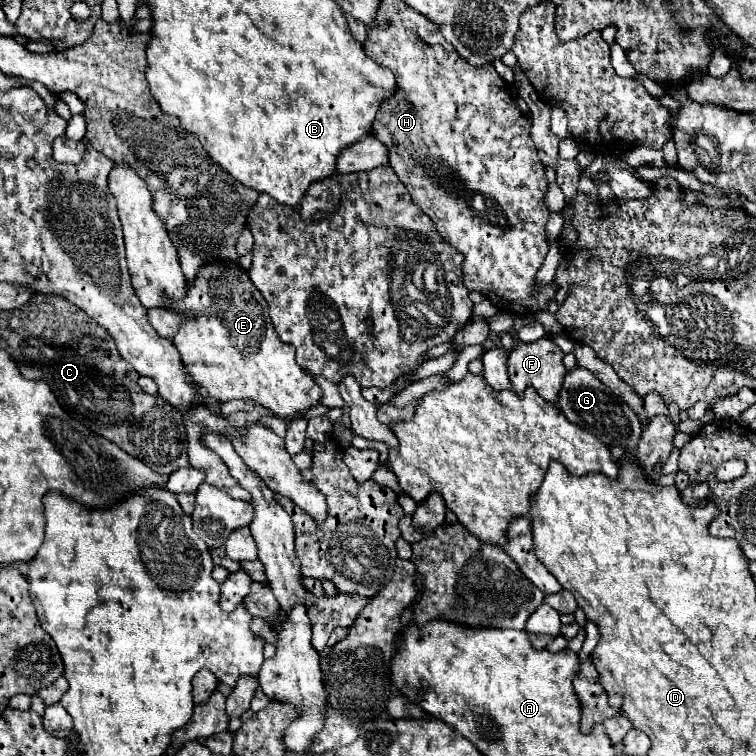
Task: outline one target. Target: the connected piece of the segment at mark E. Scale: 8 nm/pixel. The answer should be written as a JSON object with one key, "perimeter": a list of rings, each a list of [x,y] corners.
{"perimeter":[[[218,260],[202,264],[196,278],[188,282],[184,300],[172,304],[170,310],[184,318],[176,336],[172,338],[182,356],[182,362],[186,364],[194,382],[200,384],[200,388],[218,402],[252,398],[256,404],[266,406],[280,418],[296,418],[302,410],[318,404],[318,398],[322,396],[320,386],[316,384],[312,374],[296,364],[296,348],[292,348],[292,344],[284,344],[276,336],[276,330],[268,320],[268,306],[264,304],[264,296],[260,296],[258,288],[252,284],[250,276],[238,260]]]}

